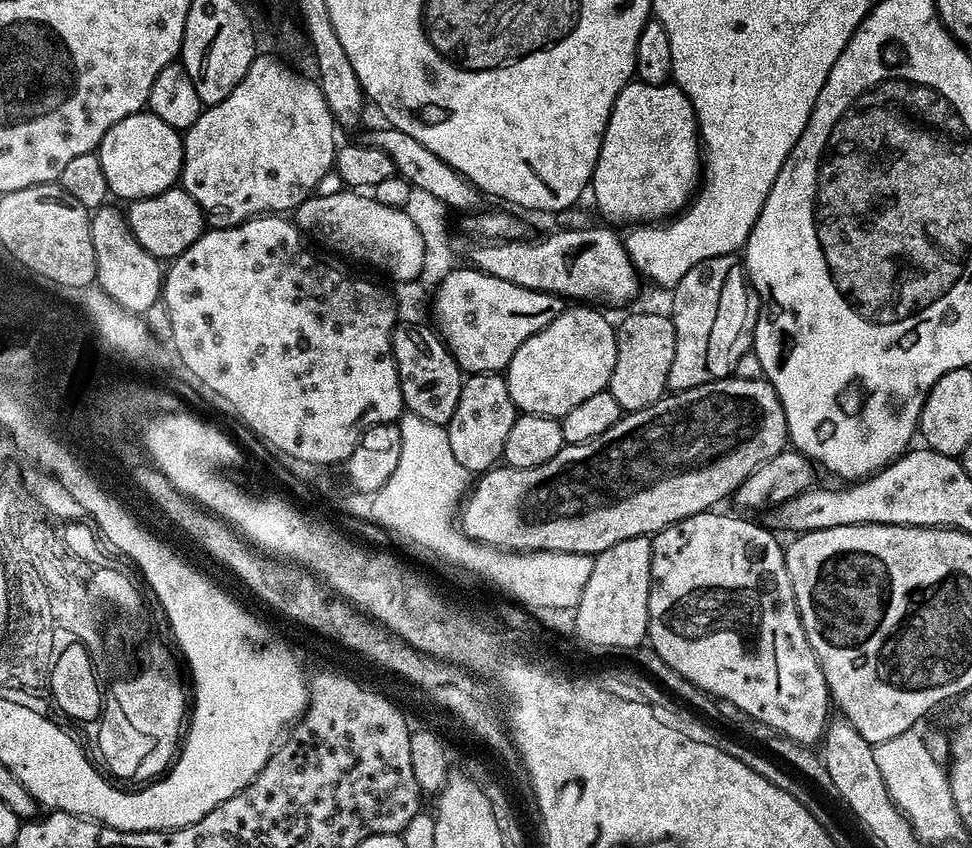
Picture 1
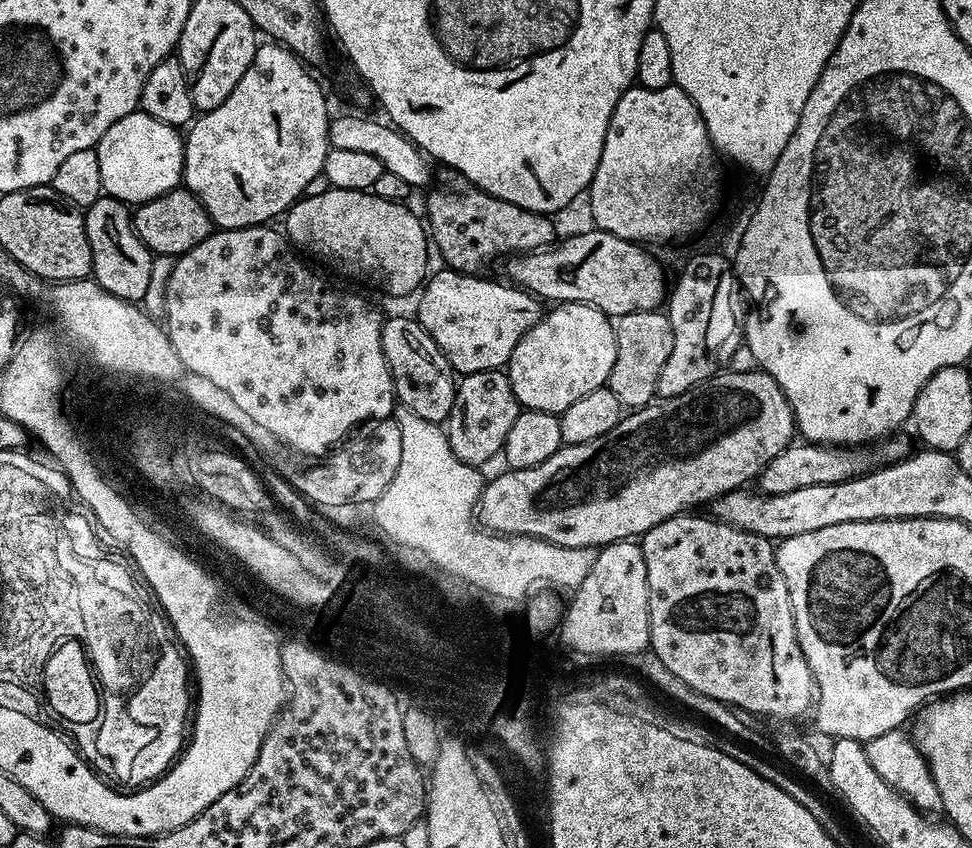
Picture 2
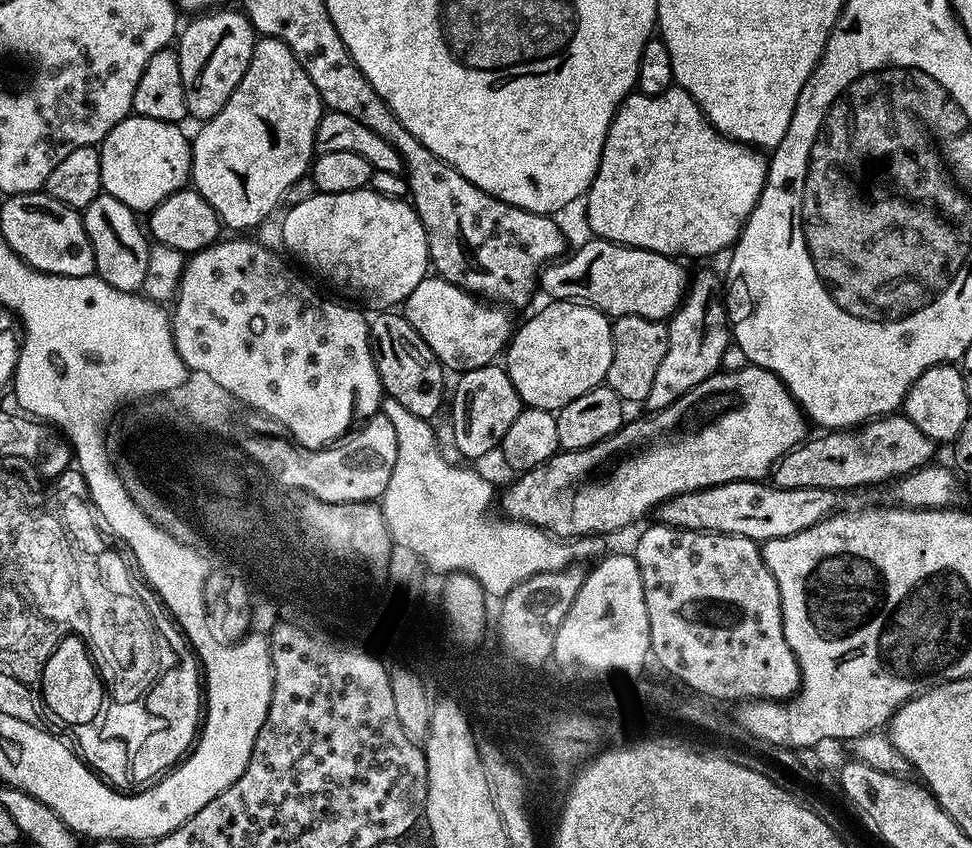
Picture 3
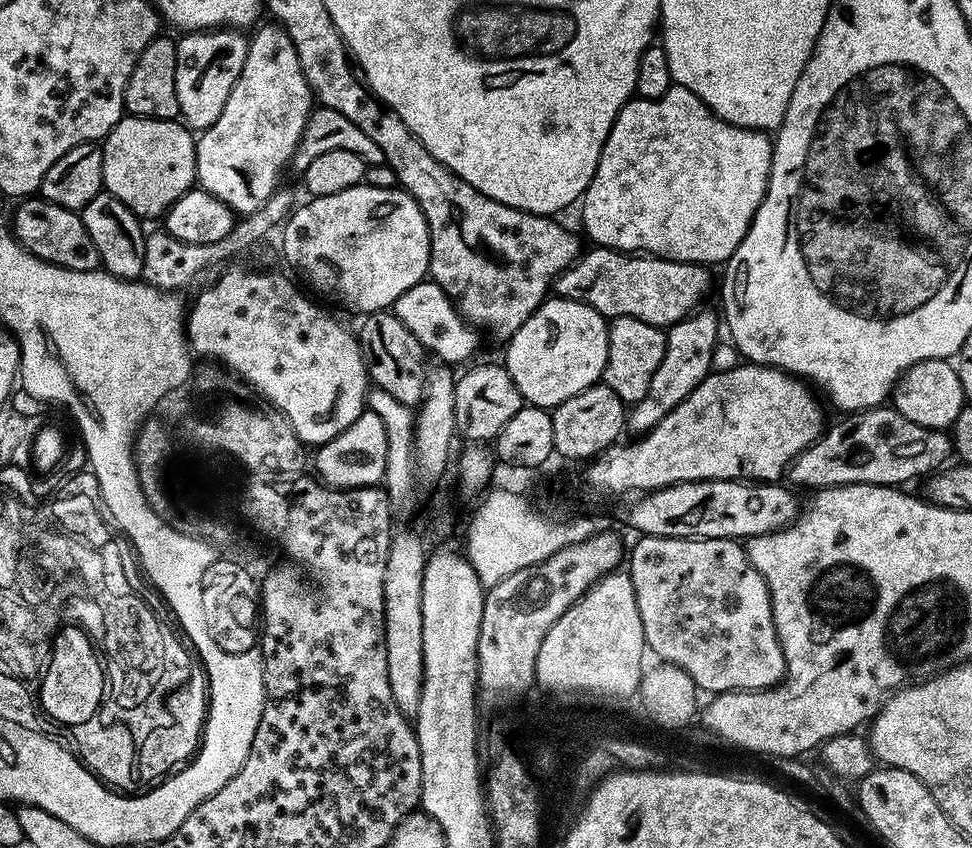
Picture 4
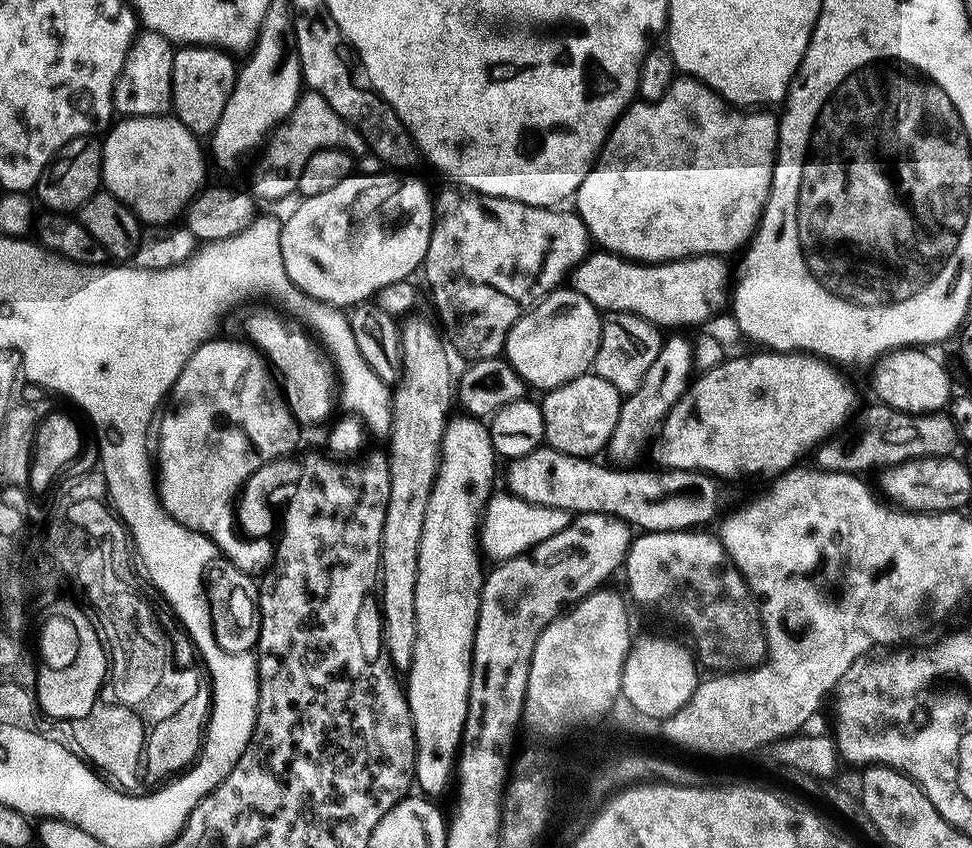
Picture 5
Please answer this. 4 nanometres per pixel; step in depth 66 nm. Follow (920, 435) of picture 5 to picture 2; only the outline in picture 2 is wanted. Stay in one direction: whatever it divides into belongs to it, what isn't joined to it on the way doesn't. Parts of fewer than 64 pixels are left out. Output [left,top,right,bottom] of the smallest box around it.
[758,438,910,494]

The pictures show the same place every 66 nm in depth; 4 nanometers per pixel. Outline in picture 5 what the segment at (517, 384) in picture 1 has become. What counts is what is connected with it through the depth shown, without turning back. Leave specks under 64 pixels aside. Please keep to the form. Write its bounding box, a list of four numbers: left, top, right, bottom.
[503,286,601,390]

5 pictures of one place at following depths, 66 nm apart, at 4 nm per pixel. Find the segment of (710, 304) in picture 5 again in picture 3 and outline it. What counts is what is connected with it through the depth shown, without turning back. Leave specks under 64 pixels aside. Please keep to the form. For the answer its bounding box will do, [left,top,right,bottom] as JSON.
[538,238,686,321]

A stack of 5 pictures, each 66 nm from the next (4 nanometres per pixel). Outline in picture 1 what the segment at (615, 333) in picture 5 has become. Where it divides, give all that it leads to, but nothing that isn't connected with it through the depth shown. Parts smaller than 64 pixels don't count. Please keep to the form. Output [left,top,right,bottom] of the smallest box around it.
[607,312,676,412]

